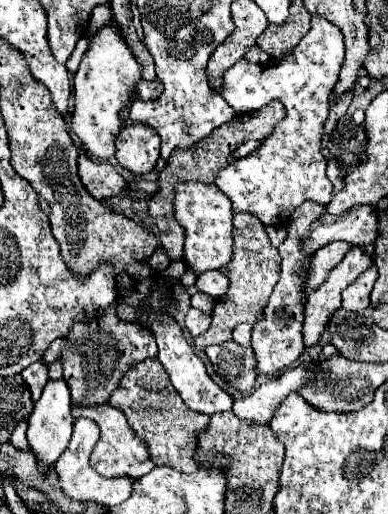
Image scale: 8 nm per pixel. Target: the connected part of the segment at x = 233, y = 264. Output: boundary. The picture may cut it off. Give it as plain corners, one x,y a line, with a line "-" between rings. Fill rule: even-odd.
236,213
234,215
234,249
232,259
226,265
226,277
230,279
230,289
224,297
216,301
212,311
212,323
206,333
194,339
198,351
204,351
210,345
220,345
232,339
232,329
238,323
258,323
264,317
264,307
268,303
270,293
274,291
280,277
280,253
272,247
264,223
252,213

